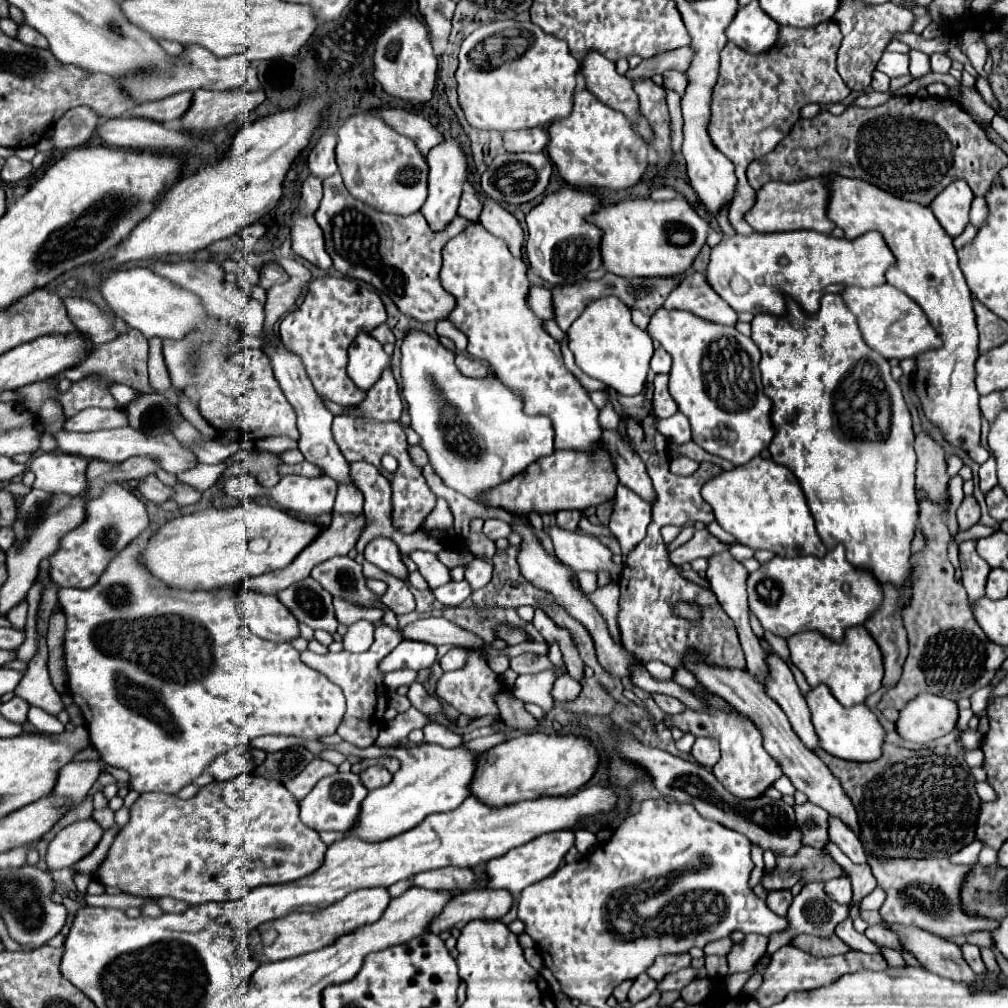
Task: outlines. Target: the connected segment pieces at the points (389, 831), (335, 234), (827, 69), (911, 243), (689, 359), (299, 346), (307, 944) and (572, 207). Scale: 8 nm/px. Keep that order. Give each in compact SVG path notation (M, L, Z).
M347 742L337 744L333 748L345 755L359 756L361 754L361 758L377 758L373 754L387 755L389 753L401 761L401 769L393 775L389 785L369 791L367 799L363 801L357 829L355 831L351 829L351 833L345 833L345 837L357 835L371 843L391 839L399 833L405 833L405 831L417 827L431 813L443 813L443 811L457 809L471 795L471 781L477 771L477 761L481 755L481 753L467 749L465 745L445 749L441 745L425 745L425 743L421 743L417 747L372 745L363 749L363 753L360 753L359 748Z
M335 173L323 181L323 201L315 213L315 219L325 235L325 249L333 259L333 267L351 279L361 279L375 289L389 295L401 313L417 321L439 321L443 313L451 313L451 297L443 293L439 271L441 271L441 249L443 245L467 225L463 217L455 221L443 233L431 233L425 217L417 211L413 215L389 215L371 209L369 205L347 193L341 175Z
M823 21L809 29L779 27L777 45L759 55L747 53L731 41L723 47L707 133L711 143L735 165L739 193L729 209L729 223L735 233L753 233L751 225L745 221L745 213L755 203L755 189L745 177L747 165L773 151L775 145L789 135L791 127L801 119L801 107L809 103L833 105L847 99L851 93L835 69L841 39L839 25L835 21Z
M833 177L827 213L829 219L845 231L845 239L857 239L867 231L879 231L883 235L895 257L895 265L885 273L887 283L909 295L923 309L933 329L943 339L943 347L923 351L915 357L915 395L919 397L927 419L943 433L943 439L953 447L965 449L975 463L983 465L989 459L989 451L981 445L981 411L975 387L979 335L975 327L971 291L965 283L963 271L959 269L953 239L943 233L943 227L935 221L931 209L915 205L913 201L891 197L889 193L875 189L875 185L867 185L859 179Z
M655 311L647 333L673 357L669 393L691 421L693 441L707 453L743 465L769 447L775 437L771 399L763 393L759 349L735 327L715 325L685 311Z
M321 277L309 283L305 301L281 319L279 337L285 349L301 359L305 373L321 399L355 407L365 399L365 391L359 389L347 375L347 349L357 333L367 333L385 323L385 319L387 313L383 301L375 291L359 287L359 283L351 279Z
M367 887L367 889L357 889L349 893L347 897L335 901L333 905L315 911L315 913L291 913L285 917L279 917L275 921L259 925L255 931L249 933L247 941L251 947L251 957L267 963L267 961L279 961L279 959L291 959L315 949L321 949L323 945L331 945L335 937L341 937L343 933L351 933L361 925L375 923L383 911L387 909L391 901L391 895L385 887Z
M563 187L561 191L547 195L537 207L533 207L525 219L527 223L527 241L525 241L525 257L537 275L551 285L569 285L585 281L587 273L601 267L599 241L601 231L595 225L585 221L597 205L599 197L587 191L577 191L571 187Z

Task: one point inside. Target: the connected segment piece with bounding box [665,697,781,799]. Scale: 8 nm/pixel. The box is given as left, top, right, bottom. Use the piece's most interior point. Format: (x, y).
(745, 769)

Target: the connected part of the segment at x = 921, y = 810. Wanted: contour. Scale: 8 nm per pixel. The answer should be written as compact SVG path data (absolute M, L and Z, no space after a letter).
M887 743L883 747L883 757L879 761L871 761L869 765L859 765L831 757L823 753L823 749L817 749L817 755L841 781L843 791L849 795L849 799L857 809L859 835L867 857L875 855L879 859L927 859L927 857L947 859L953 853L961 851L965 845L973 843L981 801L975 791L975 777L969 773L969 767L965 763L961 743L957 743L957 749L953 751L951 745L911 751Z

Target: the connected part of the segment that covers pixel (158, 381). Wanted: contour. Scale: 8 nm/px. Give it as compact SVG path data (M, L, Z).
M159 337L149 339L149 357L147 357L147 367L149 367L149 383L153 389L171 389L171 379L167 377L167 367L163 361L161 353L163 345Z

